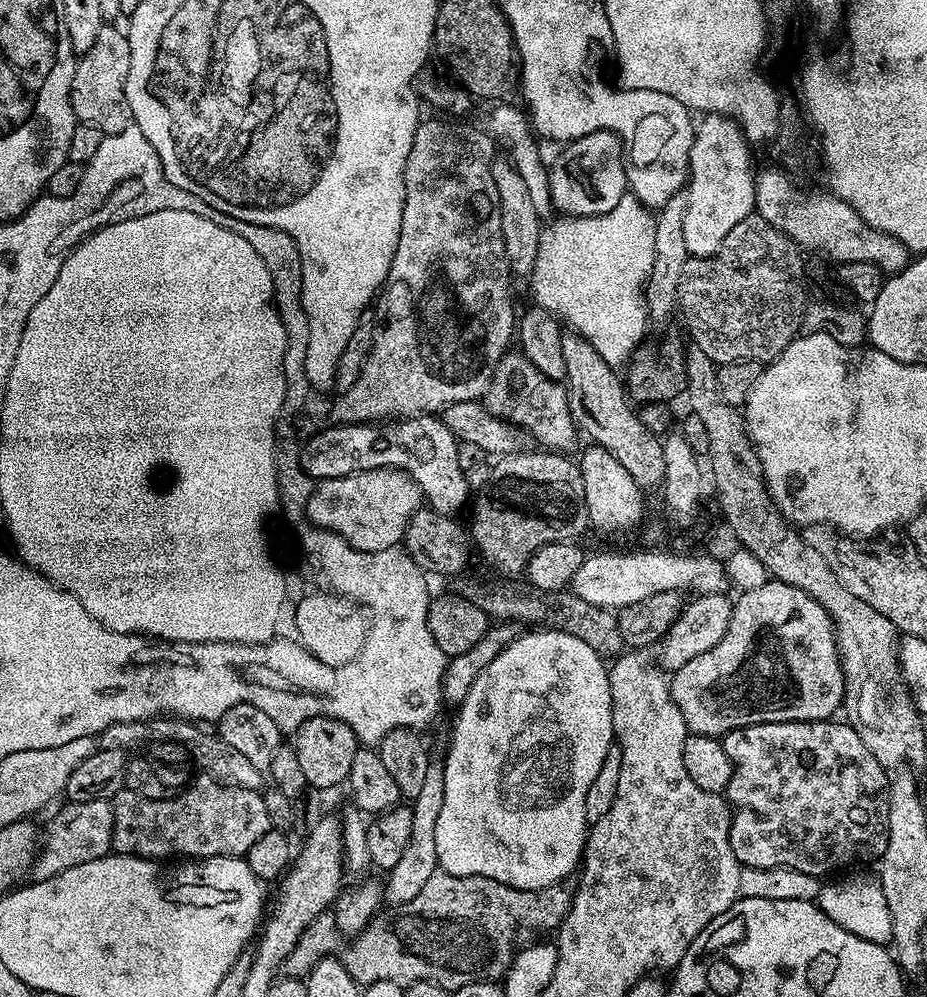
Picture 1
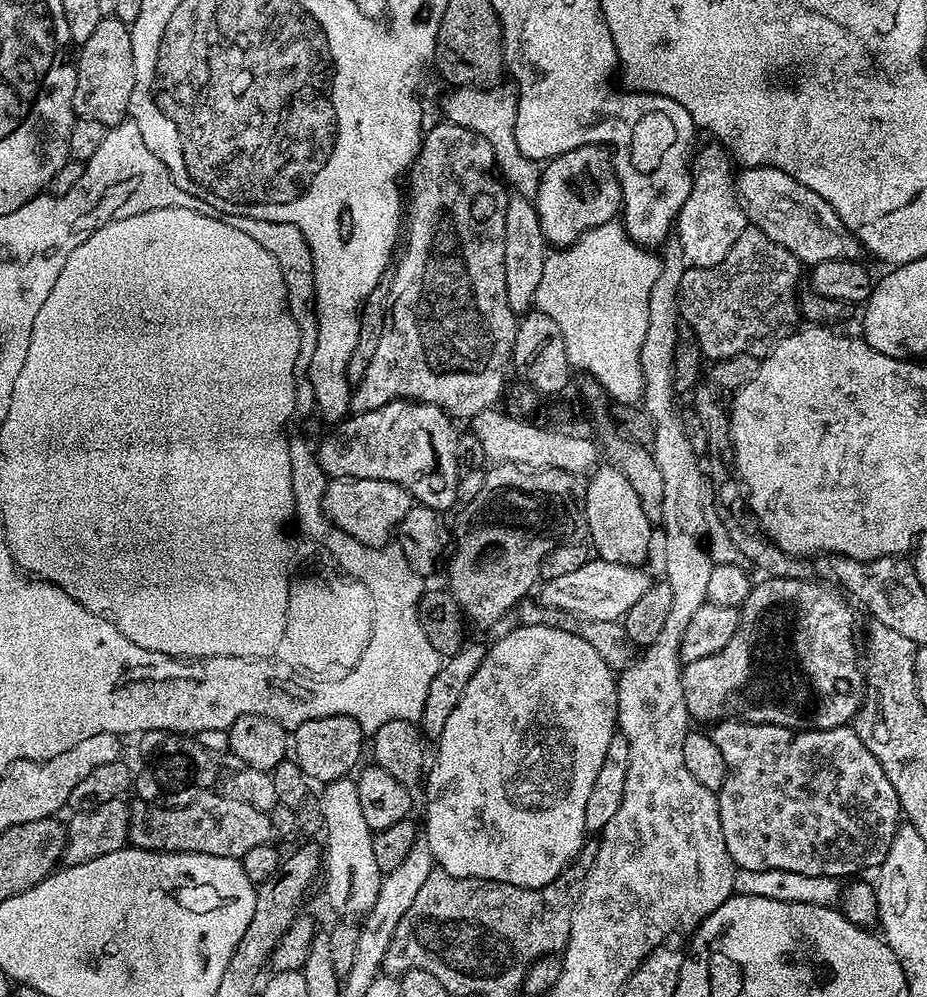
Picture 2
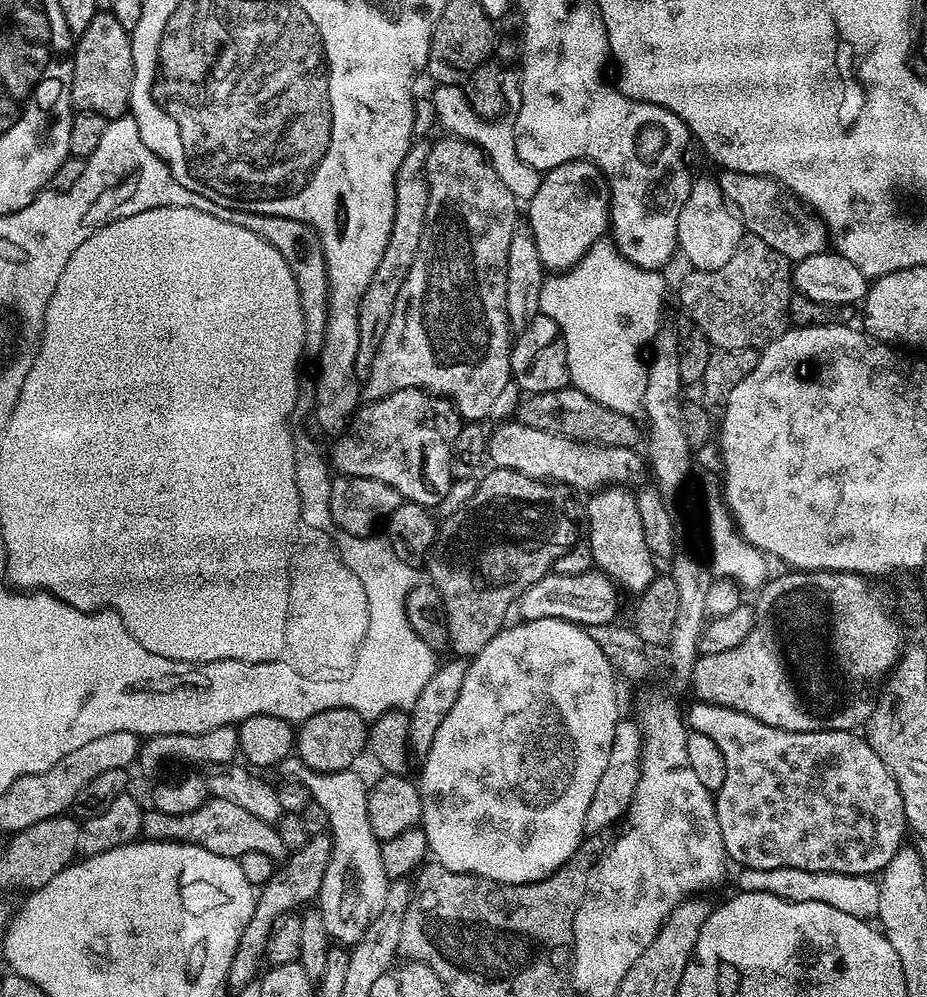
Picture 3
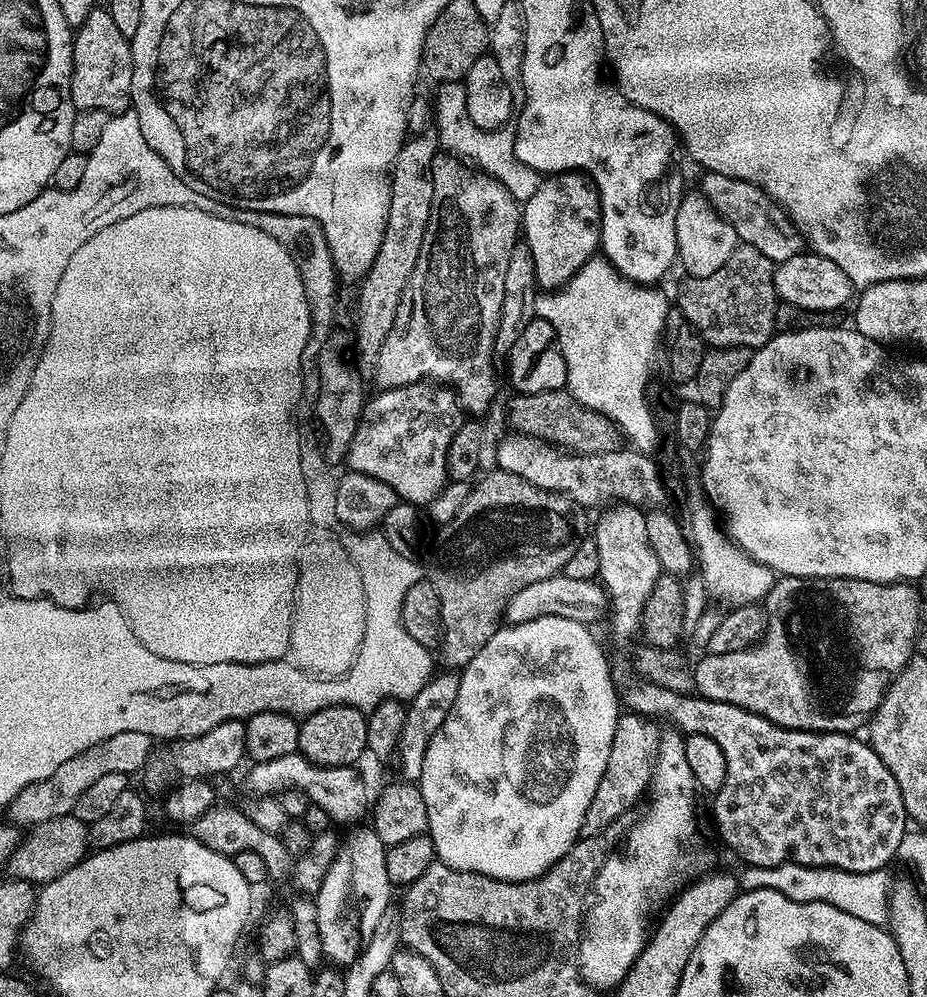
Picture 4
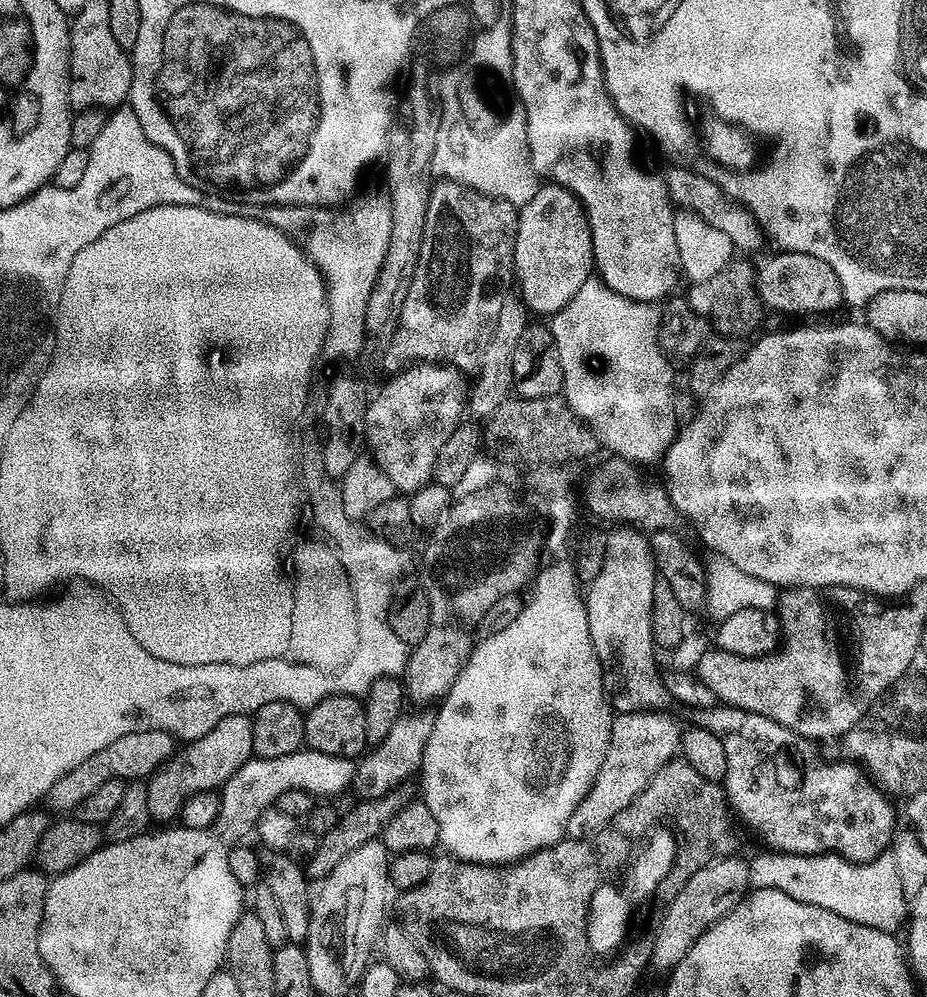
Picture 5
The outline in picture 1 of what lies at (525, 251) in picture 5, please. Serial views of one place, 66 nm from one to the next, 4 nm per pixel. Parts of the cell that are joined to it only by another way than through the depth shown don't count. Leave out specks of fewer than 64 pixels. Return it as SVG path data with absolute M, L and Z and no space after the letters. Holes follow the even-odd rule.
M595 132L586 134L577 140L569 140L556 156L556 161L551 161L548 181L550 182L550 198L552 207L557 213L565 217L570 216L597 216L606 214L622 202L622 198L629 191L626 170L624 169L624 145L614 132Z

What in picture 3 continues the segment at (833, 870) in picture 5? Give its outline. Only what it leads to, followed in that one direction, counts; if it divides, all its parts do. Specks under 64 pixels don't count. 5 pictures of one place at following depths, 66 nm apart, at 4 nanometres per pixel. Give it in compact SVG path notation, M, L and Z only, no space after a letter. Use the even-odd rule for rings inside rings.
M740 868L737 873L735 887L741 892L765 892L790 902L826 902L826 906L834 906L838 910L843 910L845 914L854 914L861 918L875 917L878 912L880 885L872 876L847 876L793 868L778 870Z

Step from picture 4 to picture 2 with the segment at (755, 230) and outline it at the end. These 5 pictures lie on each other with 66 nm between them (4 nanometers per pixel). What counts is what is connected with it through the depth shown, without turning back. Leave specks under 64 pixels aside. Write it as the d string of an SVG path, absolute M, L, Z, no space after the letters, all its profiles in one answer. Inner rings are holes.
M764 165L762 167L744 168L737 175L737 193L739 194L745 215L749 223L766 234L767 238L784 246L803 265L811 266L818 262L834 260L856 260L861 247L855 237L848 231L837 216L837 212L824 198L814 190L802 185L792 175L786 174L778 167Z

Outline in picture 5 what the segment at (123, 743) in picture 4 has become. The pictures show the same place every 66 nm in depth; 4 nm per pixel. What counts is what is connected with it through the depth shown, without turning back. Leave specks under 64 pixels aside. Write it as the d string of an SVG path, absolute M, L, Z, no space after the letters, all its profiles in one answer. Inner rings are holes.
M142 730L138 734L126 734L124 737L116 739L115 742L110 742L110 746L106 746L102 750L98 750L98 754L86 758L86 762L82 762L82 766L74 766L74 770L70 770L70 774L58 778L58 782L54 782L54 786L50 786L46 797L46 804L49 804L47 807L53 813L55 813L54 811L60 812L56 814L72 814L79 809L83 800L90 798L90 794L94 794L94 790L98 790L98 786L102 786L102 782L111 780L143 781L172 757L174 751L172 744L174 744L174 737L169 732L162 730Z

